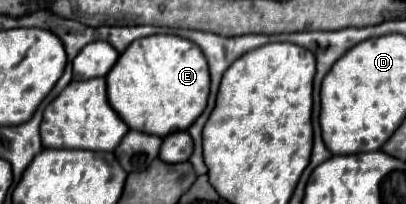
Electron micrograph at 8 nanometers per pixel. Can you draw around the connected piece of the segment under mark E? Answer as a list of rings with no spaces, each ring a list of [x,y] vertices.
[[[157,34],[131,42],[105,80],[107,100],[119,118],[131,130],[159,138],[187,130],[207,106],[209,66],[197,44],[180,36]]]

